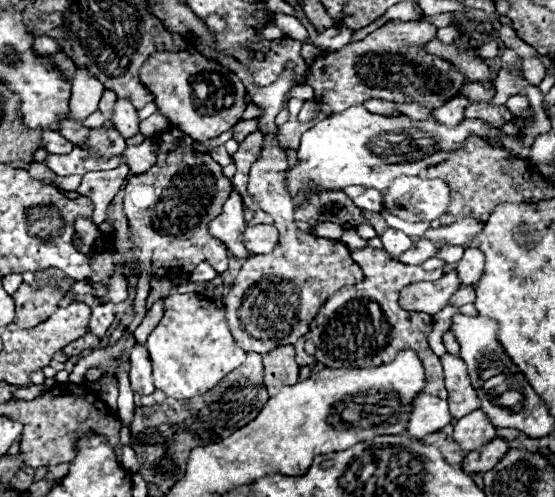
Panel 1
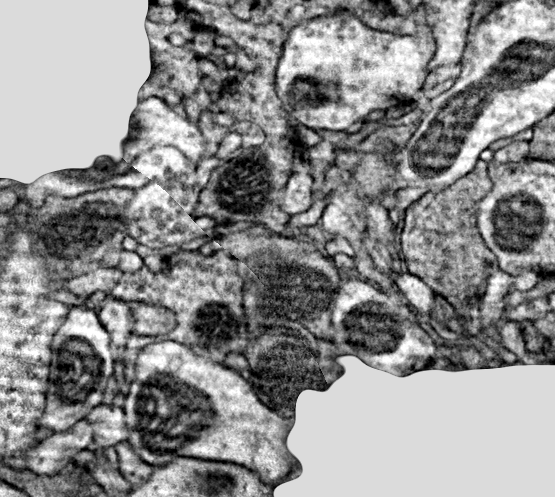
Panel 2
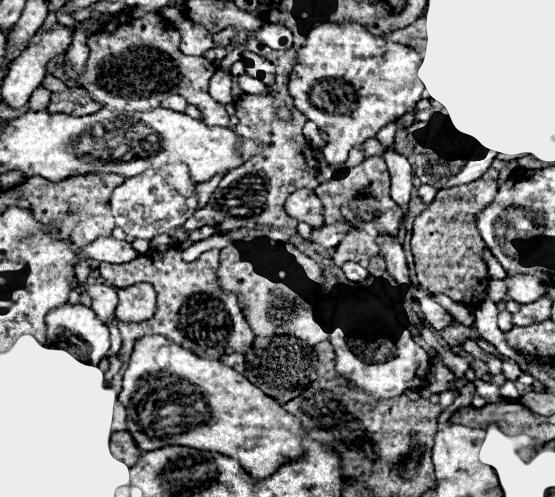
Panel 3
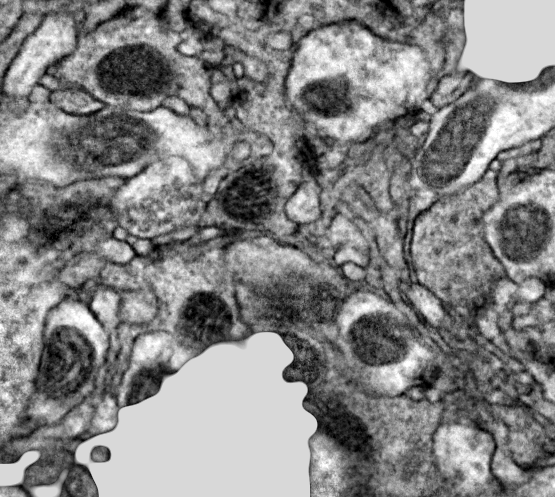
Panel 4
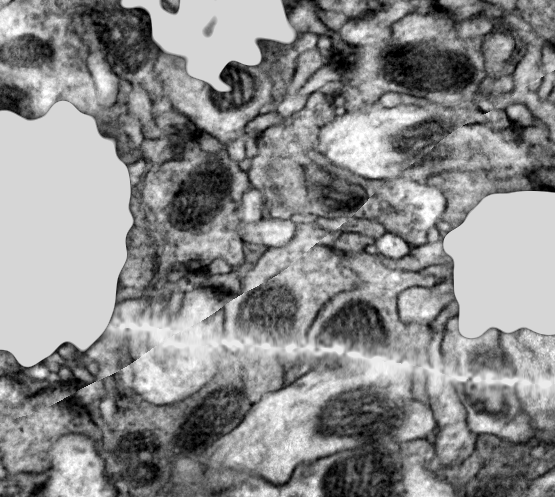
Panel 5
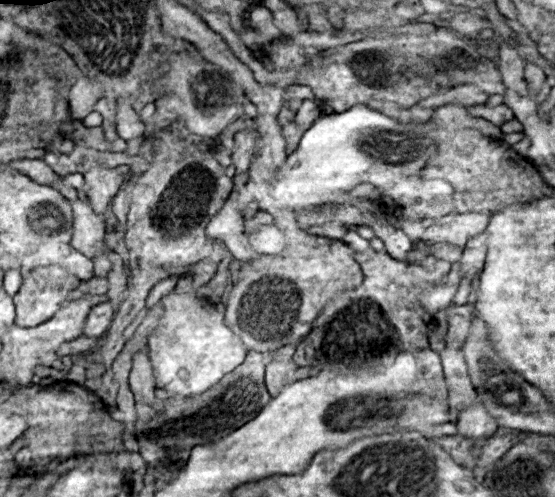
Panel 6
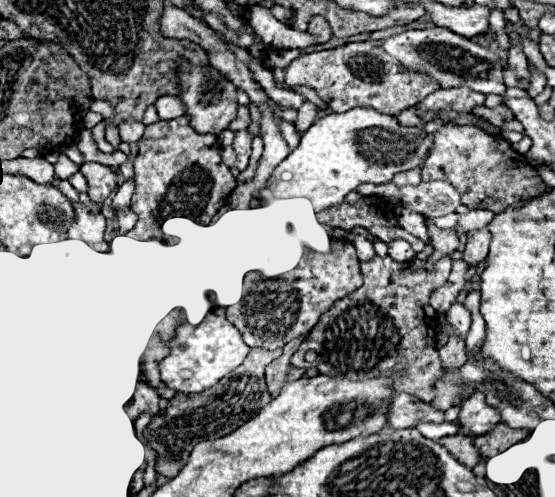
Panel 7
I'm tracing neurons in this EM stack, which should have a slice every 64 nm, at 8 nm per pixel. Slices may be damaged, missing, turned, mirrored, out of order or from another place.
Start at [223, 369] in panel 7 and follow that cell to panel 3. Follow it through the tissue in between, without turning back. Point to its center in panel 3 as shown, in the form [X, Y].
[373, 352]

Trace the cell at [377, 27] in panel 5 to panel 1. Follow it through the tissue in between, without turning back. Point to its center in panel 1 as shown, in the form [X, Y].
[333, 39]

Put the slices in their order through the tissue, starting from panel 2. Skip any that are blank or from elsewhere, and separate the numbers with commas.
2, 4, 3, 5, 1, 6, 7

